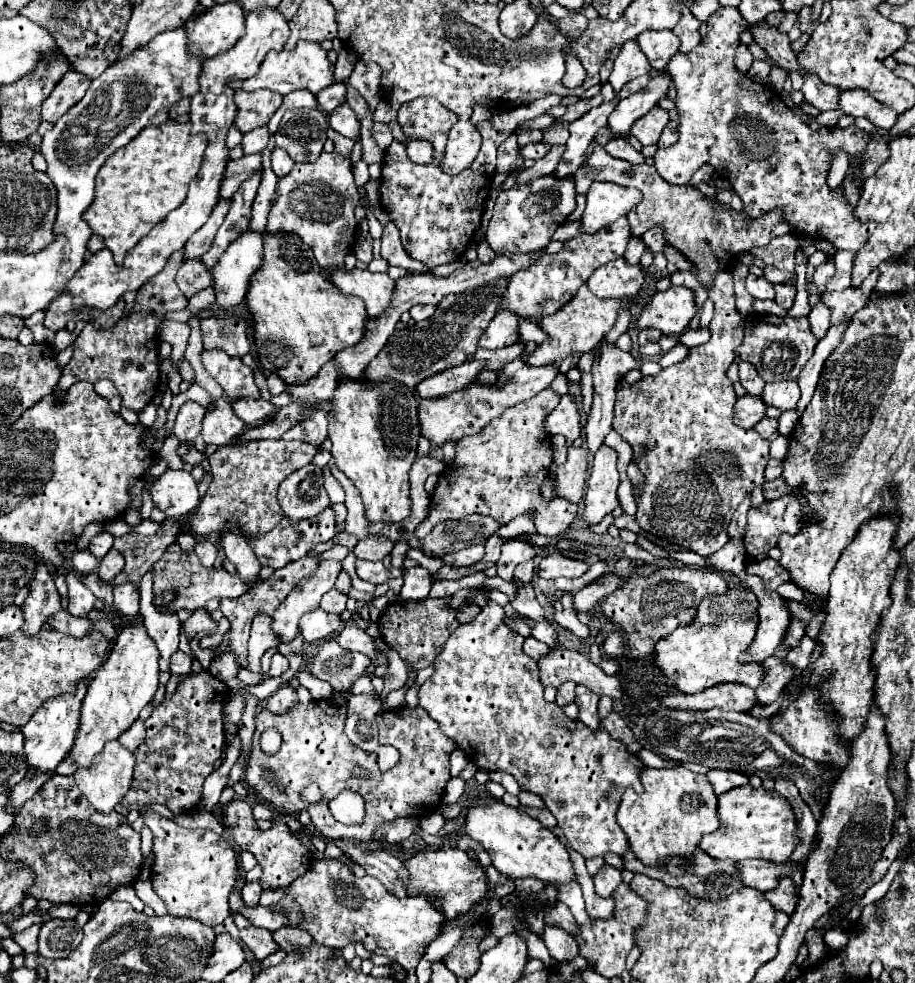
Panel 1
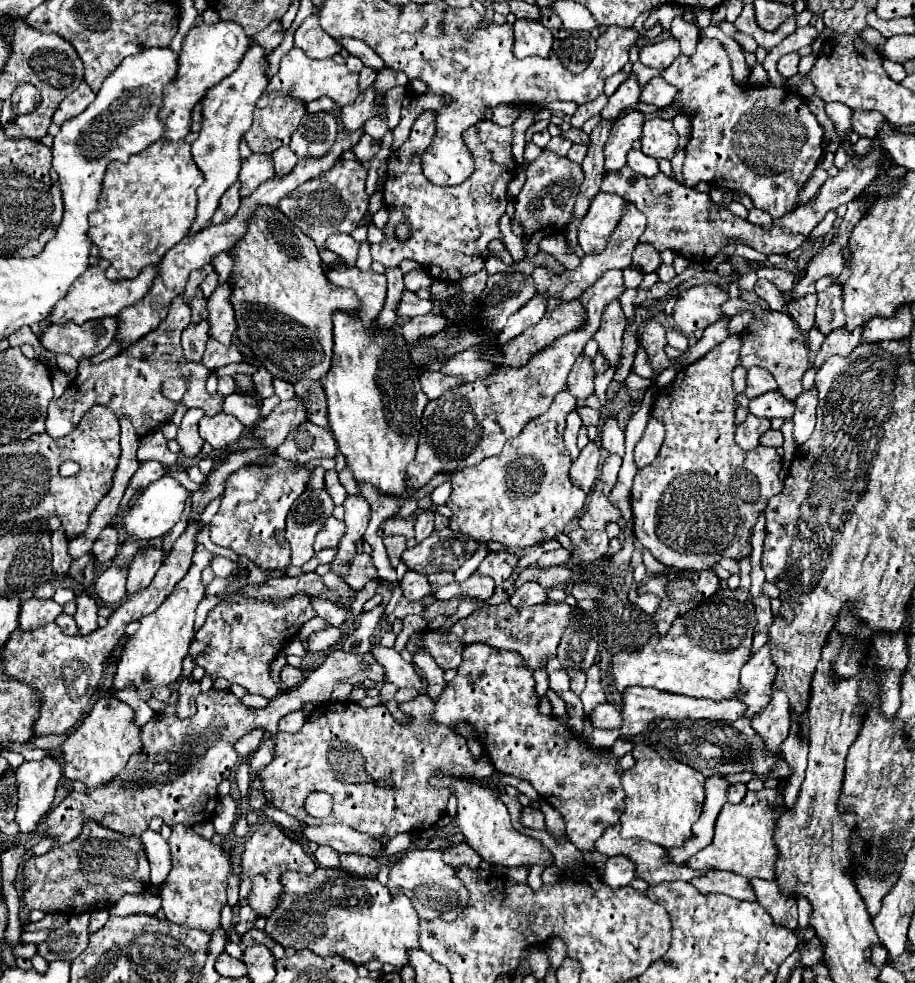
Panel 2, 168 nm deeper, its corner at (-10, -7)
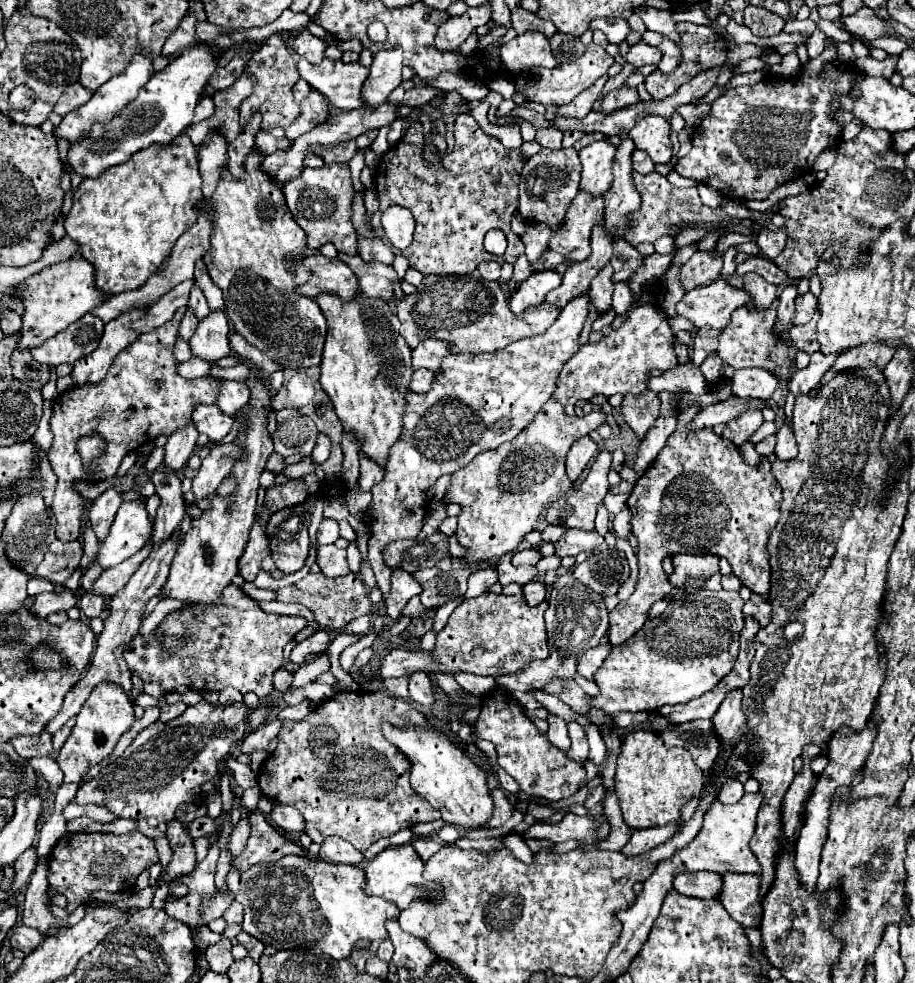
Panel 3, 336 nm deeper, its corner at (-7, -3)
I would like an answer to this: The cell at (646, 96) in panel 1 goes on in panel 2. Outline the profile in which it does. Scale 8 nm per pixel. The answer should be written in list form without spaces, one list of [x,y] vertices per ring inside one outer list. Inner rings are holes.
[[[630,110],[626,116],[618,118],[612,124],[610,138],[604,146],[606,172],[610,170],[618,172],[622,166],[626,166],[628,150],[642,136],[642,124],[644,124],[644,114],[640,110]]]

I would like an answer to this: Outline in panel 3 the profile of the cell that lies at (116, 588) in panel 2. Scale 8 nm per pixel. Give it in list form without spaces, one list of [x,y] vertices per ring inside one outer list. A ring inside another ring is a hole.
[[[85,592],[81,596],[79,604],[81,604],[81,610],[83,610],[83,614],[87,618],[97,618],[101,614],[101,610],[103,610],[103,596],[95,596],[91,592]]]

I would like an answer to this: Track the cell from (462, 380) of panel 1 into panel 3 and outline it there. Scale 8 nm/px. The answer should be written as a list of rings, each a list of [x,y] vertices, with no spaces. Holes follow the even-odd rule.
[[[419,368],[413,372],[411,382],[409,382],[409,390],[411,392],[427,392],[429,384],[433,382],[433,372],[427,368]]]

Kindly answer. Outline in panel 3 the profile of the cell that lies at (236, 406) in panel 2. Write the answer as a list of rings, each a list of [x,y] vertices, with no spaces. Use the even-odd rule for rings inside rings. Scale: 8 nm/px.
[[[223,382],[217,394],[217,406],[223,410],[223,414],[233,416],[239,408],[243,408],[249,402],[249,390],[241,382]]]

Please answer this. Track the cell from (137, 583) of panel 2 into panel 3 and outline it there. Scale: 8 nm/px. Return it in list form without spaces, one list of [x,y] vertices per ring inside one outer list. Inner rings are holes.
[[[169,470],[155,472],[153,484],[157,488],[157,496],[161,498],[161,508],[157,512],[155,534],[153,534],[153,542],[159,544],[161,540],[169,538],[171,532],[181,524],[185,514],[185,504],[183,504],[181,480],[177,478],[175,472]]]

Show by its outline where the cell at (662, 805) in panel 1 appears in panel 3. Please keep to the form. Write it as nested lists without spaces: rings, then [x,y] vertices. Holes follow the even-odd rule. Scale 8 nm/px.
[[[647,730],[625,736],[617,758],[615,794],[629,828],[655,828],[679,820],[681,806],[697,792],[701,792],[701,770],[685,748],[667,748],[657,734]]]

